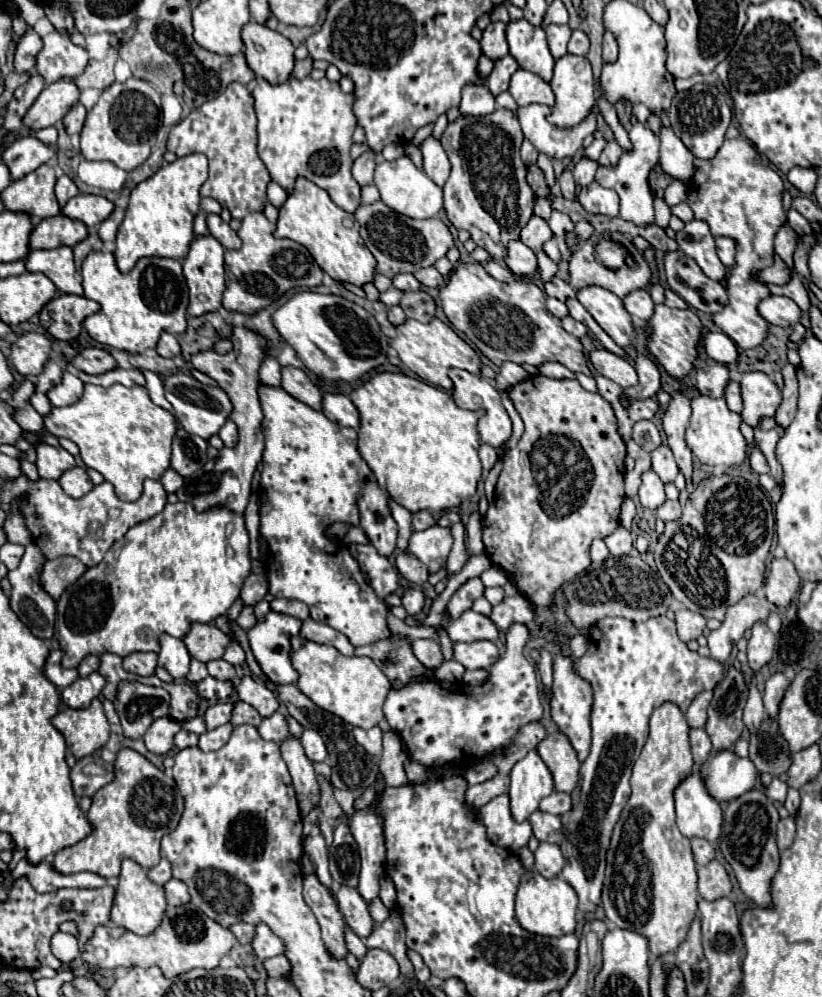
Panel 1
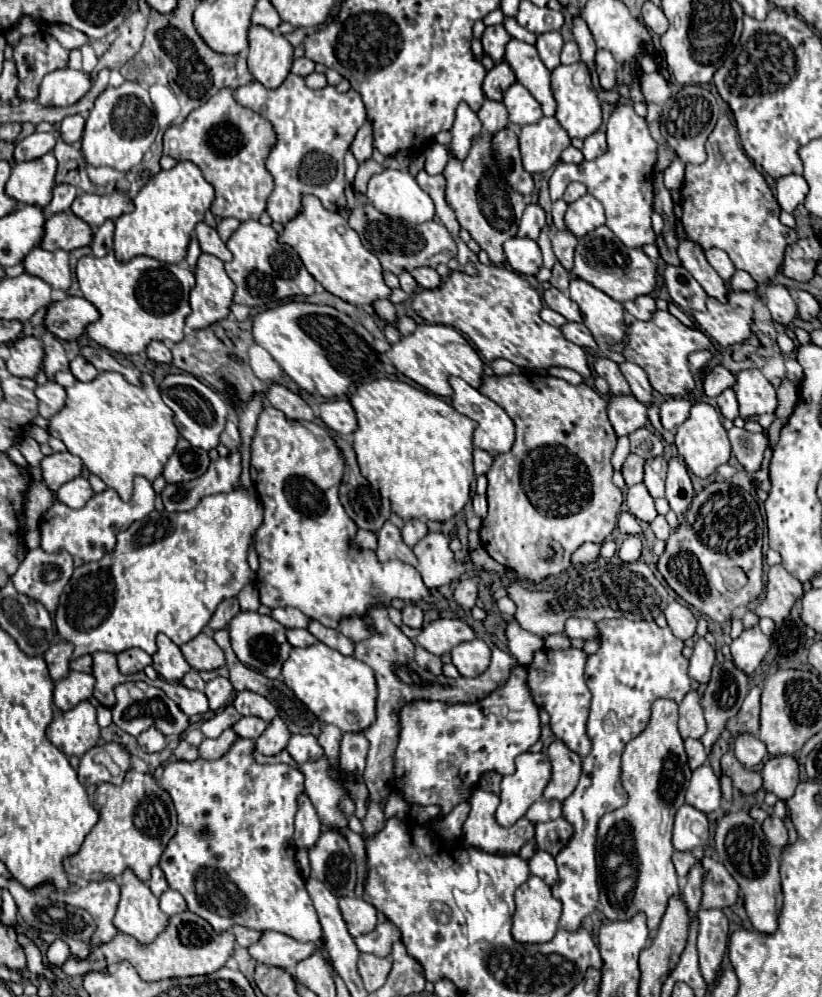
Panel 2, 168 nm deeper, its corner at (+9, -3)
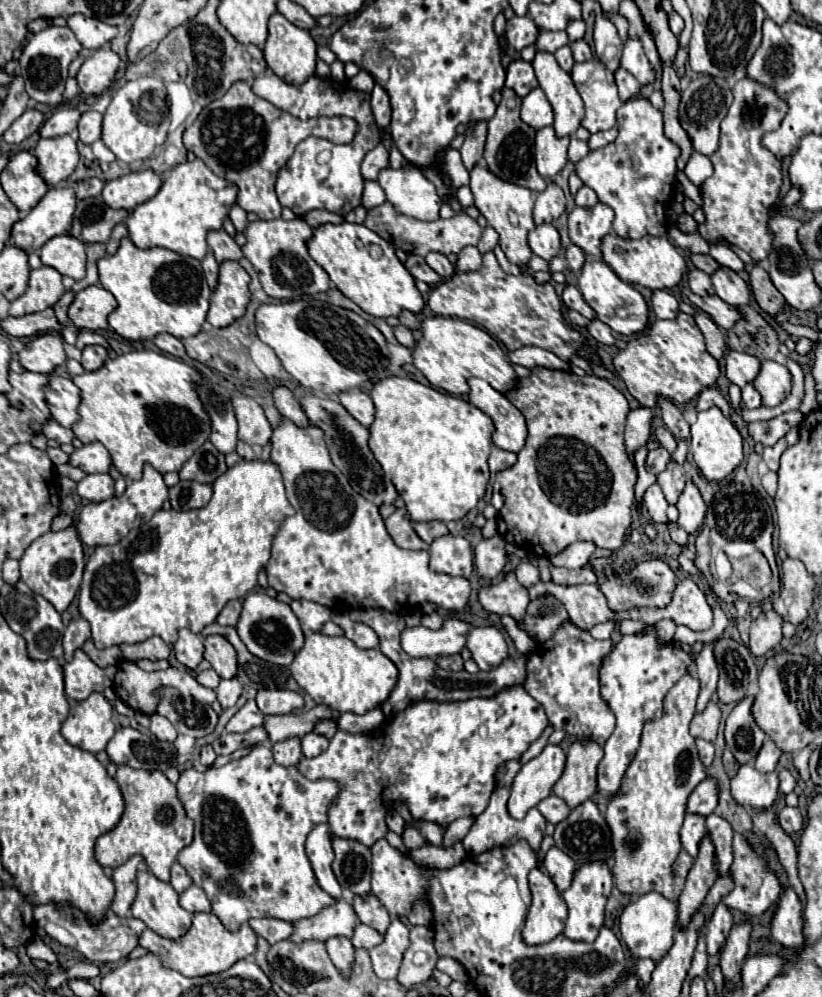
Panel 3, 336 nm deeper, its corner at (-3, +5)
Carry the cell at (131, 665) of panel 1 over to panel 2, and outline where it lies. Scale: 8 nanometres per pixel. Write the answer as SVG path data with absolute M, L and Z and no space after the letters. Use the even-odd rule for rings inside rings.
M140 648L124 650L116 658L118 658L118 668L122 674L136 674L136 672L142 672L148 664L152 664L152 656Z

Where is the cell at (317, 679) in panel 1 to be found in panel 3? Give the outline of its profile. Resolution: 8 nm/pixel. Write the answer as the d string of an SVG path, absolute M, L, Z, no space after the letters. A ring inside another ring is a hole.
M312 632L306 636L304 646L296 652L294 662L290 664L290 672L298 686L316 704L326 704L338 712L356 714L364 714L380 706L398 682L396 664L380 650L364 650L346 636L332 638L320 632Z

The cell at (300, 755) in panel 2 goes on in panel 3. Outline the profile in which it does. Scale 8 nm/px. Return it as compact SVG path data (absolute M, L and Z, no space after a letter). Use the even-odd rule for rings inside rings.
M310 732L302 738L302 754L304 756L318 756L318 752L326 750L328 740L316 732Z

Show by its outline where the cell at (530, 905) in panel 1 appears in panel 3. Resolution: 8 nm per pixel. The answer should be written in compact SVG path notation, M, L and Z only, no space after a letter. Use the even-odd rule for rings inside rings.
M532 868L528 874L528 882L532 904L528 908L522 938L530 946L546 944L562 932L566 922L566 904L546 872Z

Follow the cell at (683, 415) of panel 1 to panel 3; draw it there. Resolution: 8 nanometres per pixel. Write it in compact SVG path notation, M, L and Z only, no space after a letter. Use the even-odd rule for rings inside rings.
M688 480L684 492L680 494L676 508L678 508L678 520L676 520L678 526L688 534L696 534L702 528L706 504L692 480Z

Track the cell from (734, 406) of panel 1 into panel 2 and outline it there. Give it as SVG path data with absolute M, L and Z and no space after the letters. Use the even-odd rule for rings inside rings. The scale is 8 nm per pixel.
M728 388L726 392L722 392L718 396L718 408L720 408L722 416L728 420L734 420L738 416L738 402L736 402L736 394L732 388Z

